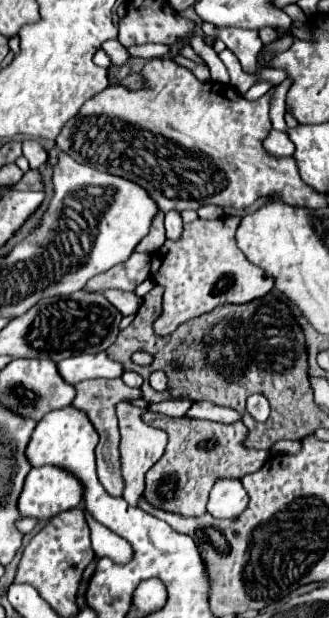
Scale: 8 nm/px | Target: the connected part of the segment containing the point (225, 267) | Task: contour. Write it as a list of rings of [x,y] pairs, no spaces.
[[[225,215],[215,221],[197,219],[185,225],[179,241],[167,241],[151,255],[151,279],[165,289],[163,313],[155,321],[157,335],[171,335],[181,323],[213,311],[221,303],[249,303],[267,295],[273,289],[273,279],[263,269],[255,267],[235,243],[239,215]]]

